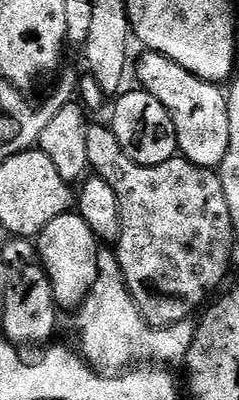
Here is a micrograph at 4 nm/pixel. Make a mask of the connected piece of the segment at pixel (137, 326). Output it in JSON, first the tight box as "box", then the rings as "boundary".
{"box":[76,250,197,373],"boundary":[[[98,250],[97,260],[99,273],[95,285],[76,312],[77,339],[81,342],[79,351],[85,362],[101,373],[121,373],[138,365],[184,364],[197,332],[197,323],[186,321],[169,327],[152,327],[133,304],[131,293],[123,281],[116,250]]]}

